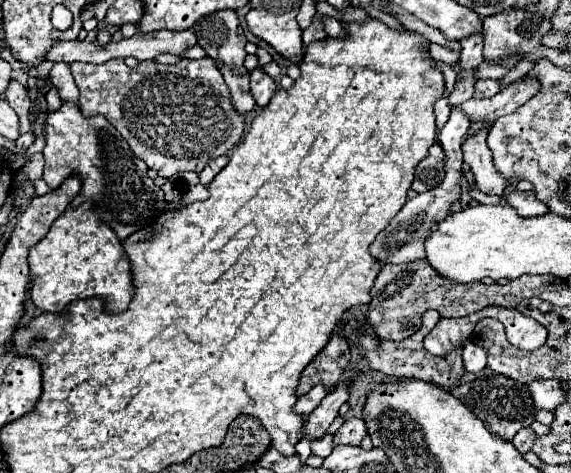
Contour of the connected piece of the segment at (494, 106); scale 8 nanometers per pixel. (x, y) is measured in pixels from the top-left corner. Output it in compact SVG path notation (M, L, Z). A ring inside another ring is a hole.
M523 77L511 85L507 85L507 89L499 91L497 95L493 95L491 99L469 99L461 105L461 109L467 113L467 117L471 121L497 121L503 115L513 113L517 107L521 107L525 101L529 101L529 97L533 97L539 91L539 81L531 79L531 77Z

